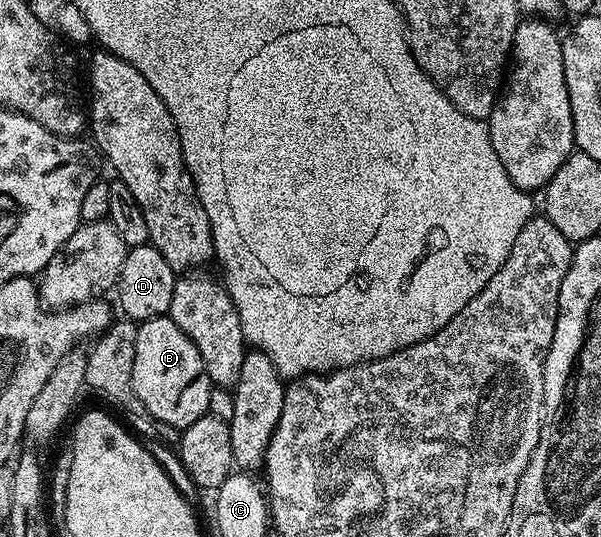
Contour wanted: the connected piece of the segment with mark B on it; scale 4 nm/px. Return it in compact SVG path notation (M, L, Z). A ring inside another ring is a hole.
M158 315L138 324L137 354L133 356L133 393L153 418L176 429L193 425L193 421L208 414L212 386L209 373L205 373L205 361L201 361L201 353L197 353L197 345L177 329L170 317Z

